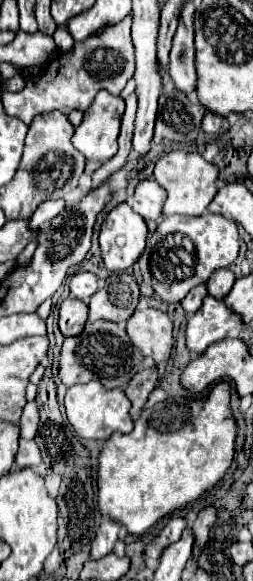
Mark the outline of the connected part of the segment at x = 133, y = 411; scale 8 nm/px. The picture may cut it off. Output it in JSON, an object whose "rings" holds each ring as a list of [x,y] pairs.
{"rings":[[[148,367],[144,371],[140,371],[124,389],[126,397],[130,399],[132,407],[130,407],[130,417],[136,421],[136,417],[140,417],[140,411],[144,407],[144,403],[148,401],[148,395],[152,393],[152,389],[156,387],[158,381],[158,369],[156,367]]]}

